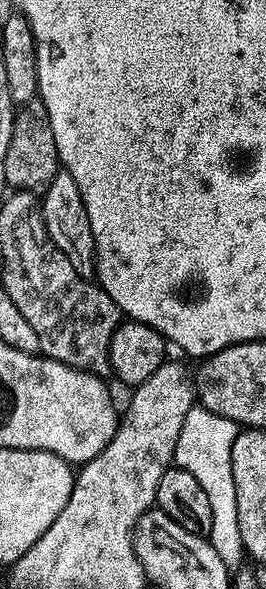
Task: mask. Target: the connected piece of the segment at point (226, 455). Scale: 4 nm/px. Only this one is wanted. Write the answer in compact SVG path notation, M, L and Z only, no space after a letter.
M200 404L192 405L191 411L181 424L181 436L177 436L174 465L189 472L197 484L205 488L209 496L209 508L213 511L213 528L209 535L211 547L221 556L228 571L235 572L245 562L245 551L241 544L241 528L237 528L237 488L233 488L233 444L241 433L241 426L217 412L207 411Z

